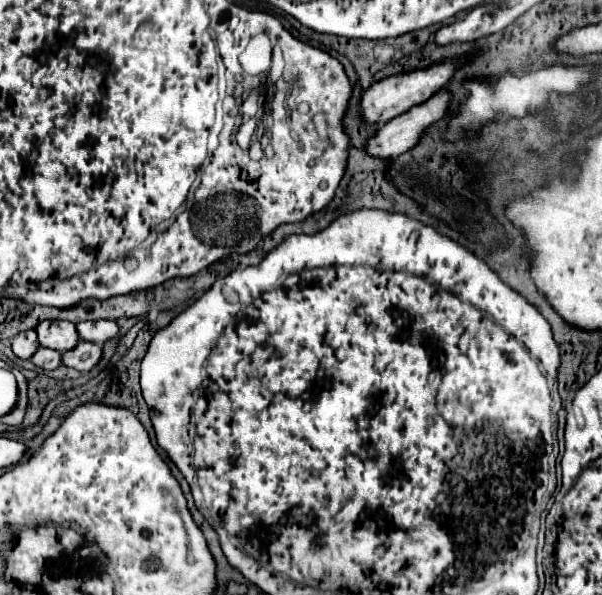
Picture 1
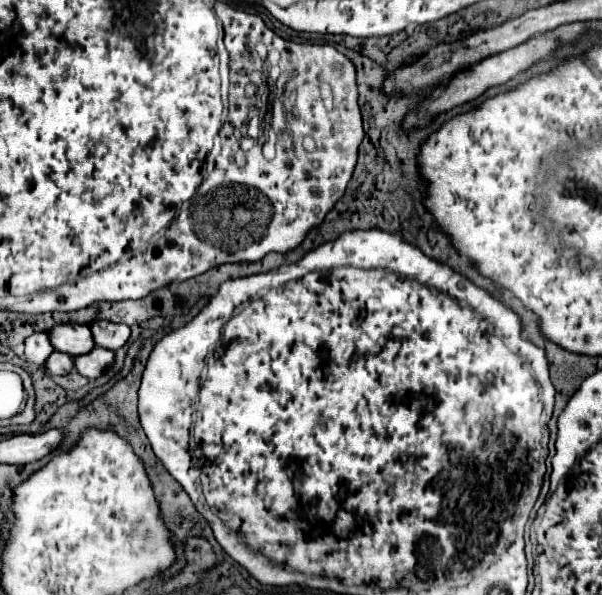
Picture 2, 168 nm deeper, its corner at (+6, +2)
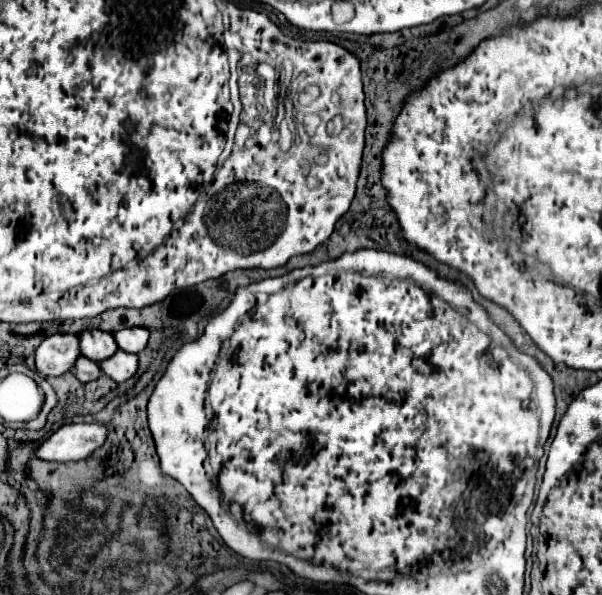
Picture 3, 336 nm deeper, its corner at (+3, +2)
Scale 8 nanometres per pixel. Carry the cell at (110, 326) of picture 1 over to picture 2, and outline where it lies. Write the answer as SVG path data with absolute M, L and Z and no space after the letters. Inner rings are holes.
M97 321L97 323L91 323L91 331L93 331L93 339L99 347L105 347L105 349L119 349L127 343L129 335L131 335L131 329L129 325L123 325L123 323L111 323L111 321Z

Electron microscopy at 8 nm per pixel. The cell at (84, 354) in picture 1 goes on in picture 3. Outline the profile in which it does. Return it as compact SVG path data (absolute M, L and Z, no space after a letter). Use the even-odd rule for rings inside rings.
M120 349L114 355L110 355L108 359L100 361L102 373L108 375L110 379L114 379L116 383L130 379L136 373L136 367L138 367L138 357L134 353L126 353Z

